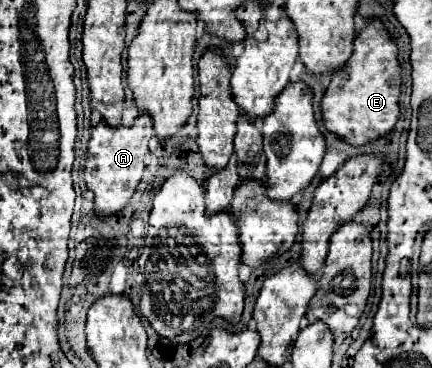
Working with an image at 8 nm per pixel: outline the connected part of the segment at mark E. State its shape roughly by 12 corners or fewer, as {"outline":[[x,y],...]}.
{"outline":[[375,19],[331,75],[323,125],[353,147],[399,119],[397,45]]}

